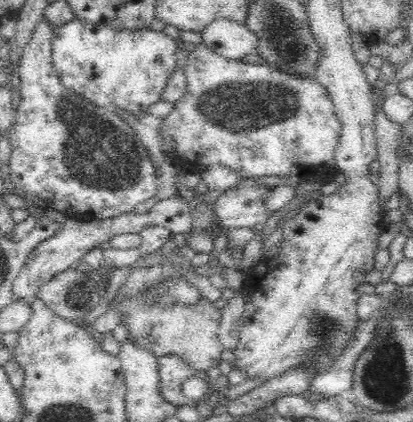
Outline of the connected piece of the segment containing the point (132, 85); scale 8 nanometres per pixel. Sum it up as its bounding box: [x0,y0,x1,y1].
[52,17,177,119]

